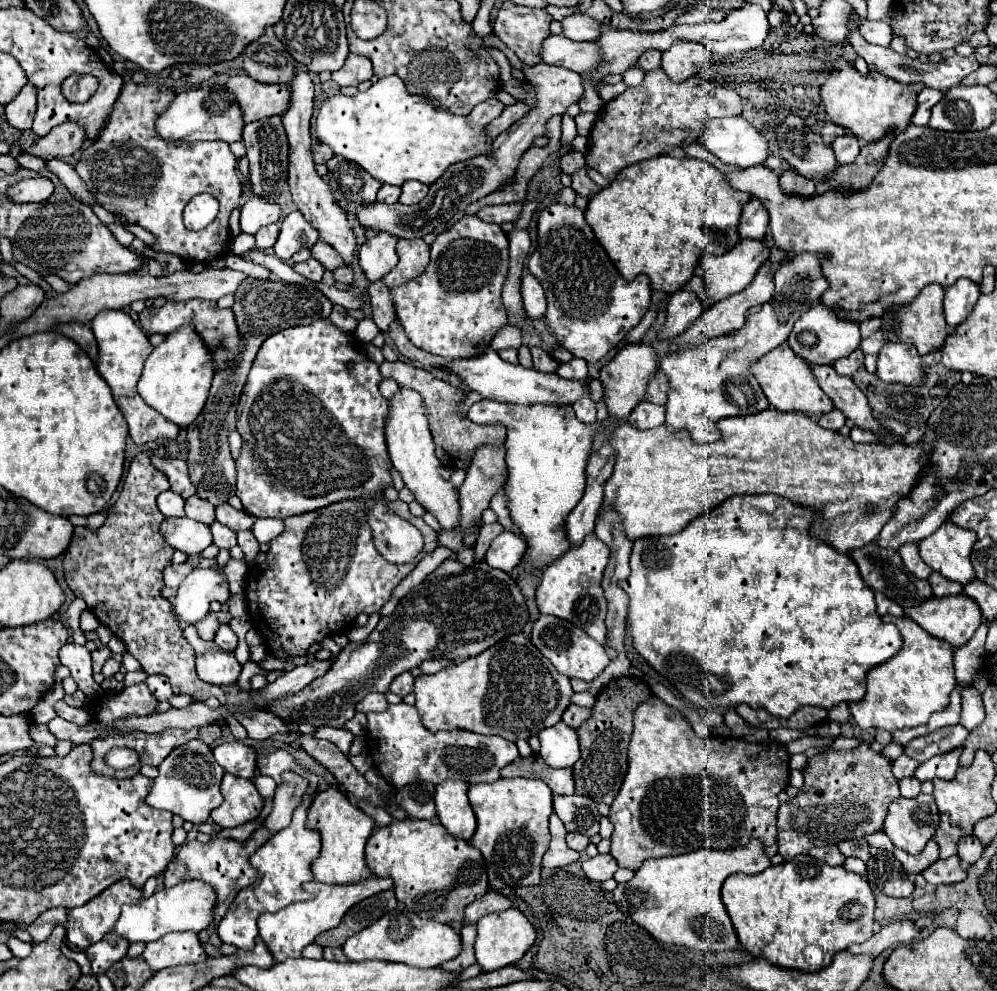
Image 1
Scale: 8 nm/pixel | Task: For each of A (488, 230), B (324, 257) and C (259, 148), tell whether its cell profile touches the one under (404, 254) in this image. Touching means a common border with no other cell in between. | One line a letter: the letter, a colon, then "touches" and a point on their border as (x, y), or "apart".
A: touches (416, 277)
B: apart
C: apart

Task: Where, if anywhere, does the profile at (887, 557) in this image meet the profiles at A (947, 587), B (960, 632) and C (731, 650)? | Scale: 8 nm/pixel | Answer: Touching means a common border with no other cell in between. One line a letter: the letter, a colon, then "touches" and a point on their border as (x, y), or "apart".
A: touches (929, 586)
B: touches (919, 603)
C: touches (860, 573)

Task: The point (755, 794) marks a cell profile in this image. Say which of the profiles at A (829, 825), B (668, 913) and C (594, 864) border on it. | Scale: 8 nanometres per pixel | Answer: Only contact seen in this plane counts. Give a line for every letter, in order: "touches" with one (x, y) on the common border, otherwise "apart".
A: touches (776, 822)
B: touches (702, 849)
C: touches (614, 859)

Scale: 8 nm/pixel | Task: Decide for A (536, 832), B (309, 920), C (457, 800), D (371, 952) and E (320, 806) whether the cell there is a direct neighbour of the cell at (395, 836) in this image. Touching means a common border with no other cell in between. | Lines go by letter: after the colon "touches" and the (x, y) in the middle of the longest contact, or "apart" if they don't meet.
A: touches (484, 861)
B: touches (385, 877)
C: touches (450, 833)
D: touches (421, 916)
E: touches (364, 852)

